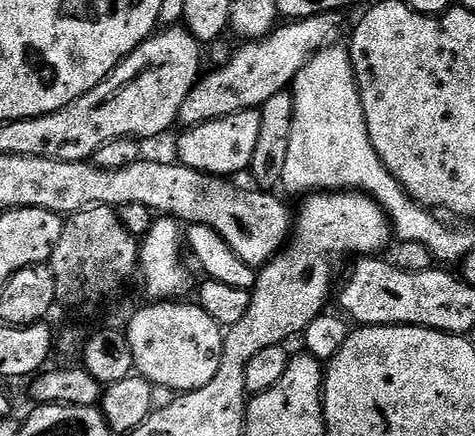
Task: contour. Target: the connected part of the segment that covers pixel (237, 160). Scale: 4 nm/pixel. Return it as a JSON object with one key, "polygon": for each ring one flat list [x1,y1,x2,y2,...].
{"polygon":[[246,109,237,115,192,125,182,131,178,164,198,173,207,173,210,177,231,179,234,173,246,174,251,168,253,151,257,151,257,139,261,135,261,112,258,109]]}

